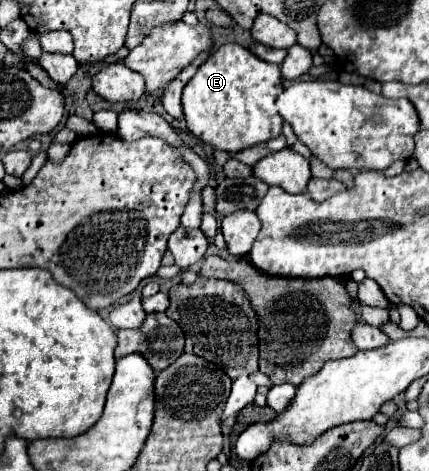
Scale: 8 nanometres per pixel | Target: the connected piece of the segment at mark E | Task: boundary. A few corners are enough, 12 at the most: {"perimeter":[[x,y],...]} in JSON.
{"perimeter":[[238,43],[184,87],[186,125],[238,153],[280,135],[278,65]]}

